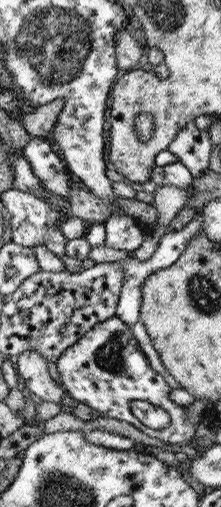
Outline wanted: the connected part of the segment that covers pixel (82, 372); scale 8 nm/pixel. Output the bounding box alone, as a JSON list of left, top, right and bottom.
[56,315,196,444]

